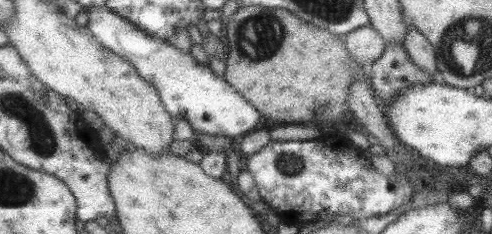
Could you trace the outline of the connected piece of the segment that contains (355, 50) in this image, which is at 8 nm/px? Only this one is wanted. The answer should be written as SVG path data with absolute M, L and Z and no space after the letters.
M369 25L343 35L343 40L352 59L366 66L382 57L387 45L384 38Z

